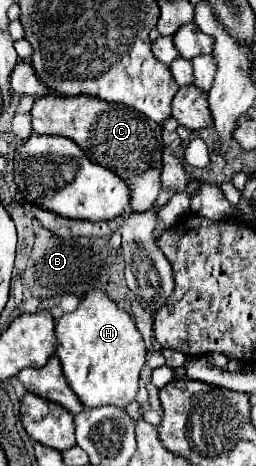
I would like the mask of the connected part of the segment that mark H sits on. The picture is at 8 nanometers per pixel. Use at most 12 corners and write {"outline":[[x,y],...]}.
{"outline":[[87,289],[57,321],[85,407],[135,399],[147,355],[133,317]]}

